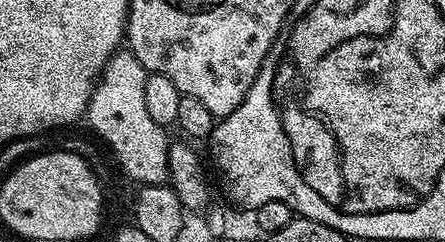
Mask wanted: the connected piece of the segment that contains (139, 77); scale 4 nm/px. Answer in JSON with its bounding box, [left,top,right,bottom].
[85,50,170,185]

